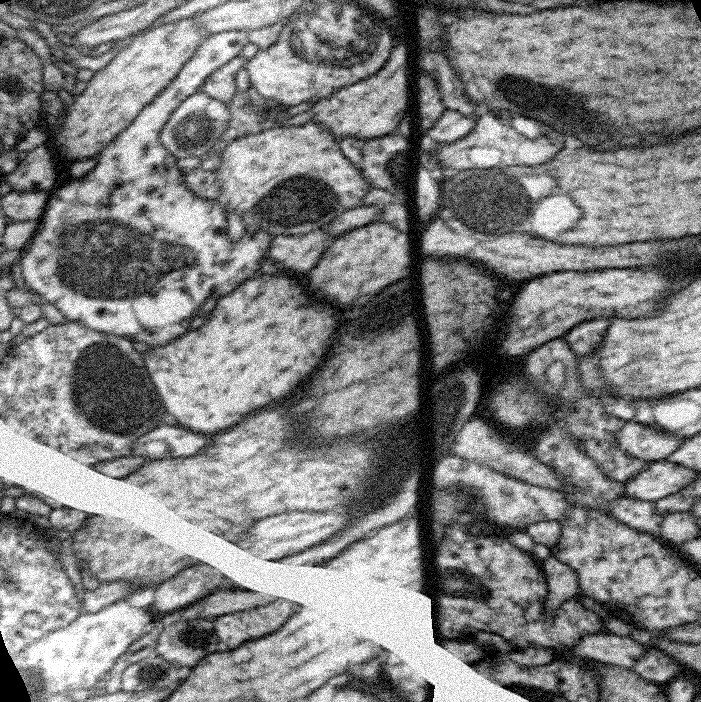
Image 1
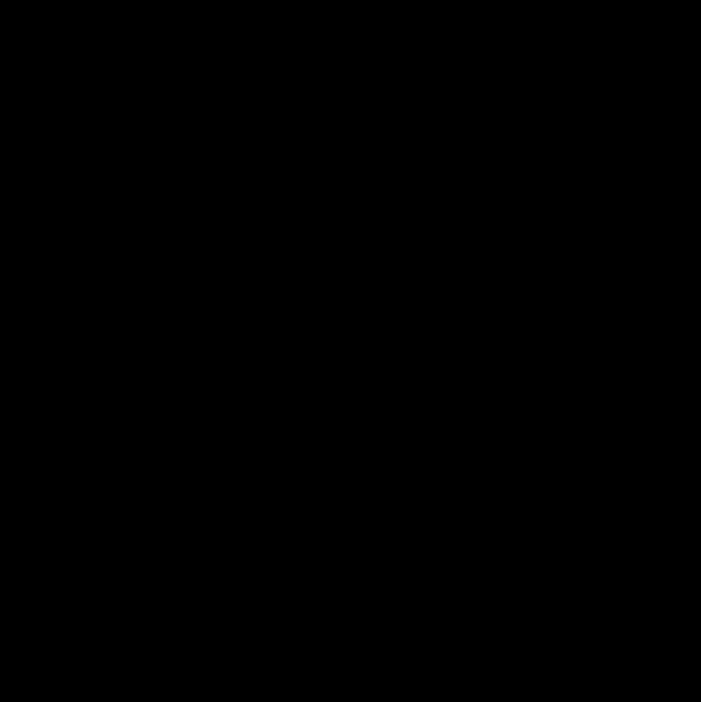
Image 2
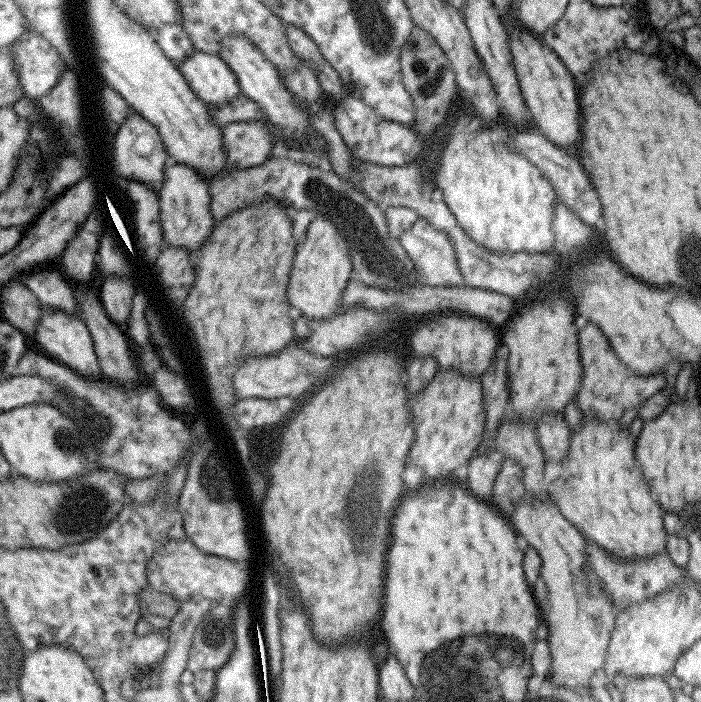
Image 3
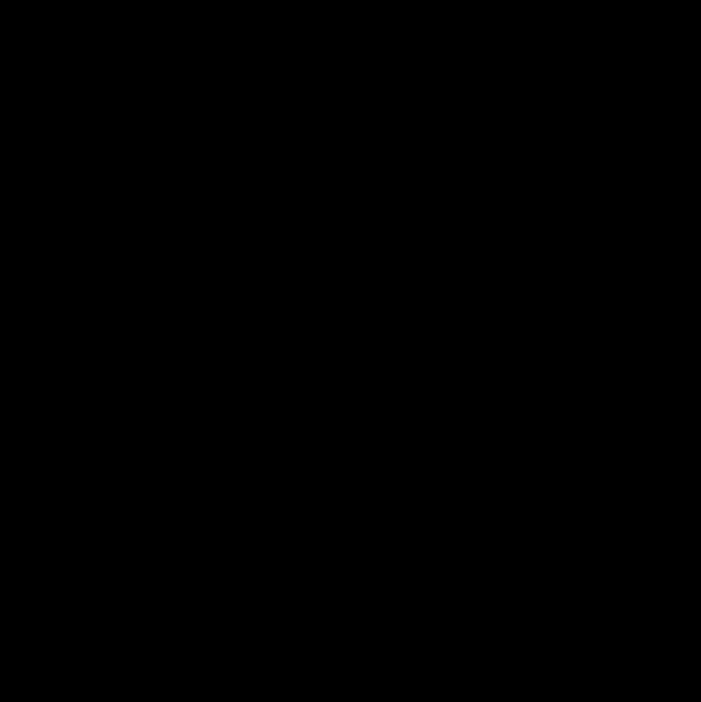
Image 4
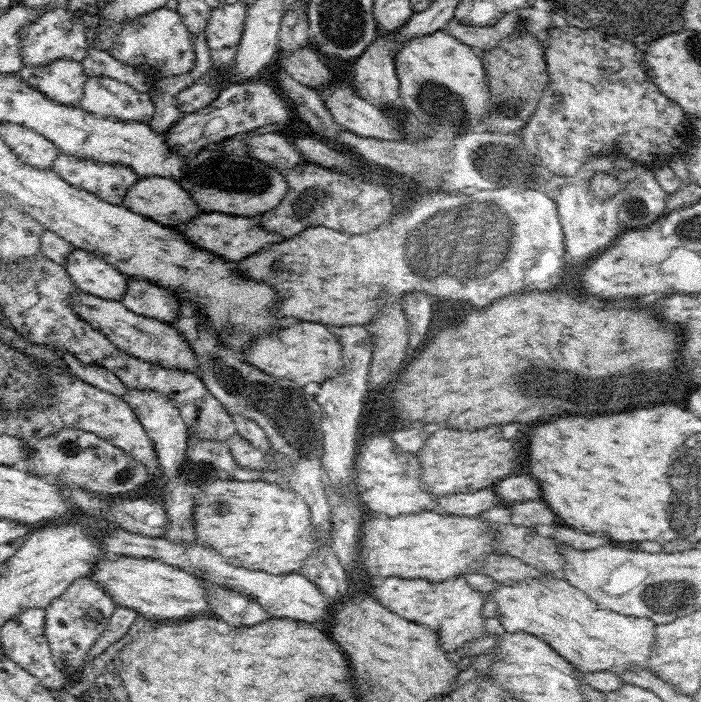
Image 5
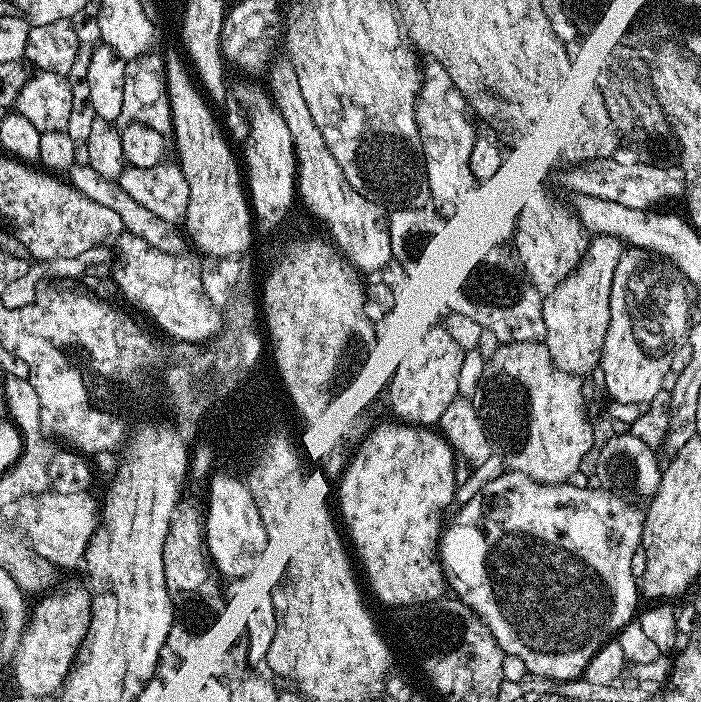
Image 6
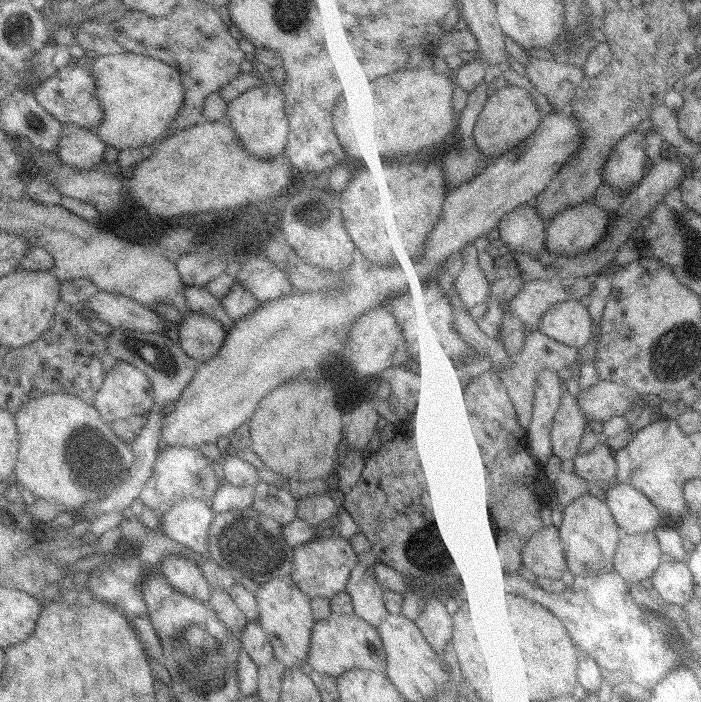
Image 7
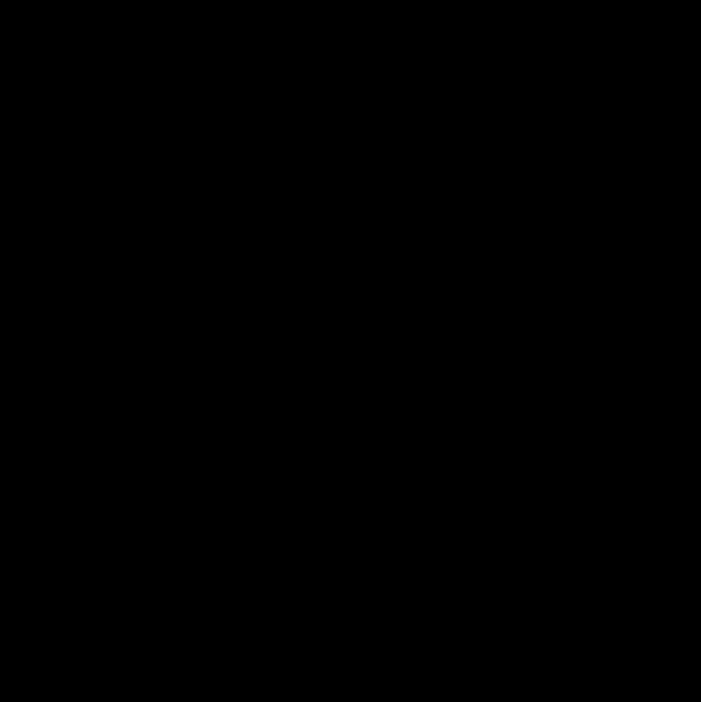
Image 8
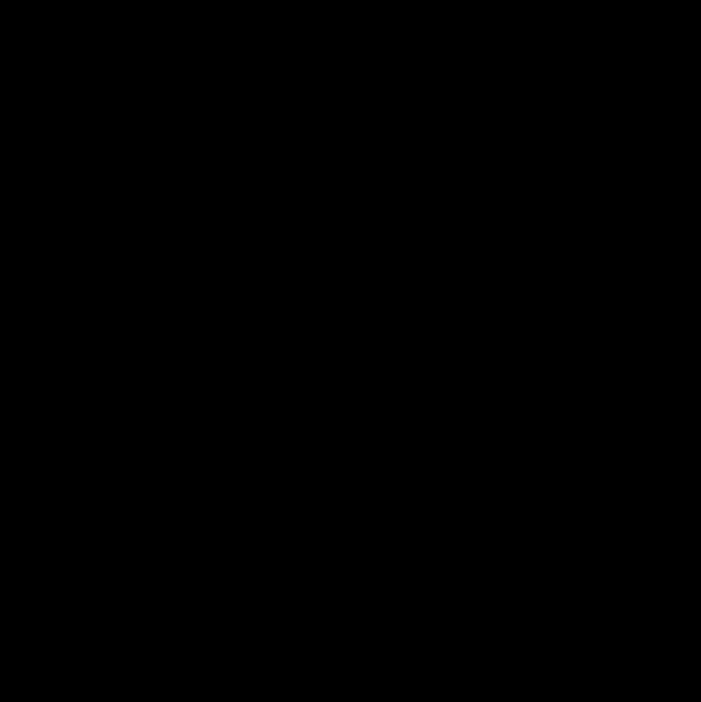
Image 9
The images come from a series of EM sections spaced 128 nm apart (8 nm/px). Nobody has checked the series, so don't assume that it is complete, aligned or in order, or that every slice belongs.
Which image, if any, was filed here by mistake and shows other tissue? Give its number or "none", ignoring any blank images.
7

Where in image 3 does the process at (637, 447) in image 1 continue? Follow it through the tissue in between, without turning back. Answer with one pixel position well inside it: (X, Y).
(185, 196)

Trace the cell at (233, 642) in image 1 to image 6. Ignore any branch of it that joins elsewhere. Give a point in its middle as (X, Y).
(186, 569)

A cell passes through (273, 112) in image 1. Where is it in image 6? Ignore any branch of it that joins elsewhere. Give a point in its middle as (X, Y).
(605, 426)

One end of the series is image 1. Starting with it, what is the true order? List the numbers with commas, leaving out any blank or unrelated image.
1, 6, 3, 5

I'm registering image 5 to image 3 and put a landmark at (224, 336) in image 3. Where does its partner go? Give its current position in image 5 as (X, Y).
(337, 260)

